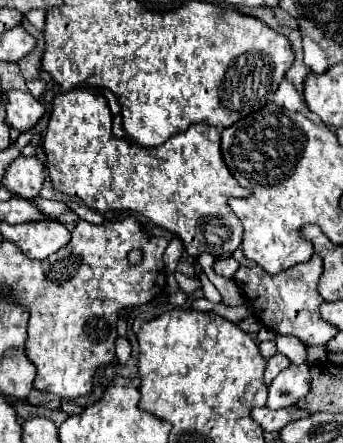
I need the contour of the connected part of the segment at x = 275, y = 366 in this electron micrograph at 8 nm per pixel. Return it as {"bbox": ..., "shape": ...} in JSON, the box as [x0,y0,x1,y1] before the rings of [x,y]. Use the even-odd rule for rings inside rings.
{"bbox":[264,354,290,384],"shape":[[[276,354],[276,356],[272,356],[272,358],[268,360],[268,364],[266,364],[266,372],[264,372],[264,380],[266,380],[266,384],[270,384],[272,378],[274,378],[280,370],[284,370],[286,366],[290,366],[290,360],[288,360],[284,354]]]}

